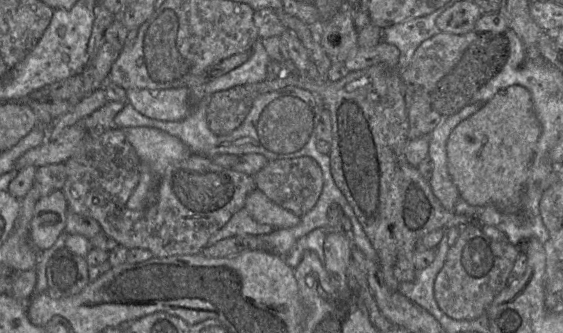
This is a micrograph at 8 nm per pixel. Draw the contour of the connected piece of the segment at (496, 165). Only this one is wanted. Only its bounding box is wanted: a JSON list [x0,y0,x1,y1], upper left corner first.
[446,85,541,213]

